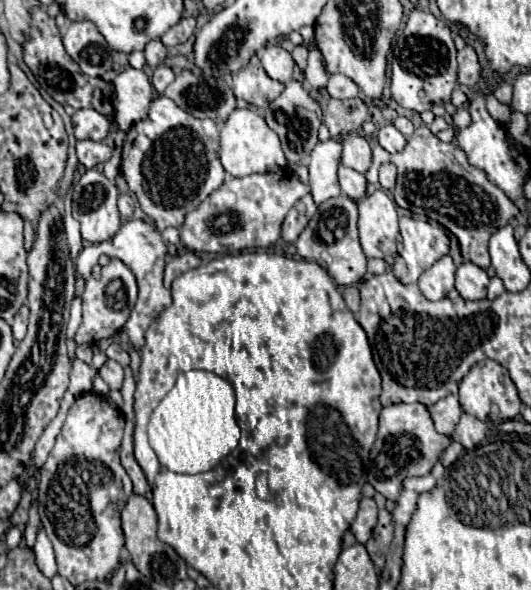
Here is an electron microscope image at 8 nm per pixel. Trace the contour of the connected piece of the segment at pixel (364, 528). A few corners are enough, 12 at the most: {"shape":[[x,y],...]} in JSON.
{"shape":[[360,499],[350,525],[358,543],[366,543],[376,525],[374,499]]}

